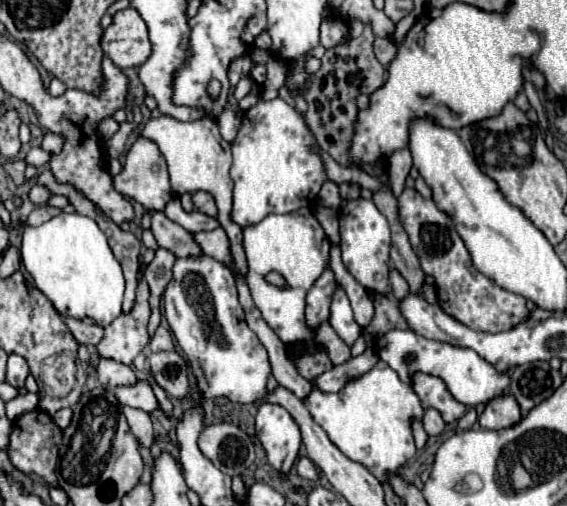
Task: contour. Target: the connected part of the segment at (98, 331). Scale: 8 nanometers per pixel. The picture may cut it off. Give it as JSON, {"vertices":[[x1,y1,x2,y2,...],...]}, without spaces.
{"vertices":[[61,315,65,325,69,327,69,331,73,333,73,337,79,341,79,343,85,343,85,345,97,345,103,337,103,327,99,325,85,325,83,321,79,319,73,319,73,317,65,317]]}

